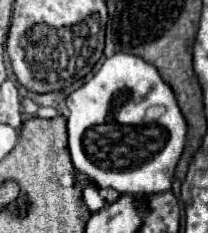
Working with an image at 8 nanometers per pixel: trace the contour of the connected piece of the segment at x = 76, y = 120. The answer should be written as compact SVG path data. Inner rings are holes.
M115 53L105 59L91 81L67 97L67 107L71 159L91 185L109 187L119 193L163 193L171 189L173 169L185 147L187 121L173 89L161 79L155 65L137 55ZM151 105L163 105L165 113L149 119L147 109Z

